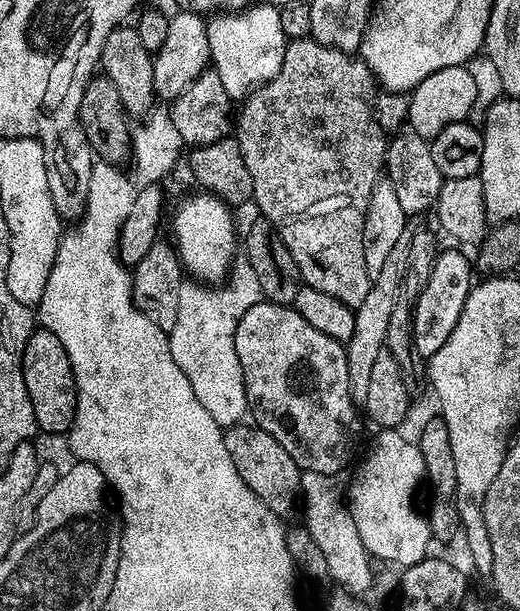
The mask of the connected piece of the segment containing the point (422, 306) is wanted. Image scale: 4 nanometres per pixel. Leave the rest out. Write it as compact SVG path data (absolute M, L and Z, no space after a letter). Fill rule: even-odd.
M443 249L438 255L436 264L432 264L432 272L425 286L414 302L414 353L419 359L429 360L440 347L452 336L452 328L456 328L456 320L460 320L460 312L464 312L464 300L468 300L472 279L472 262L458 250Z

